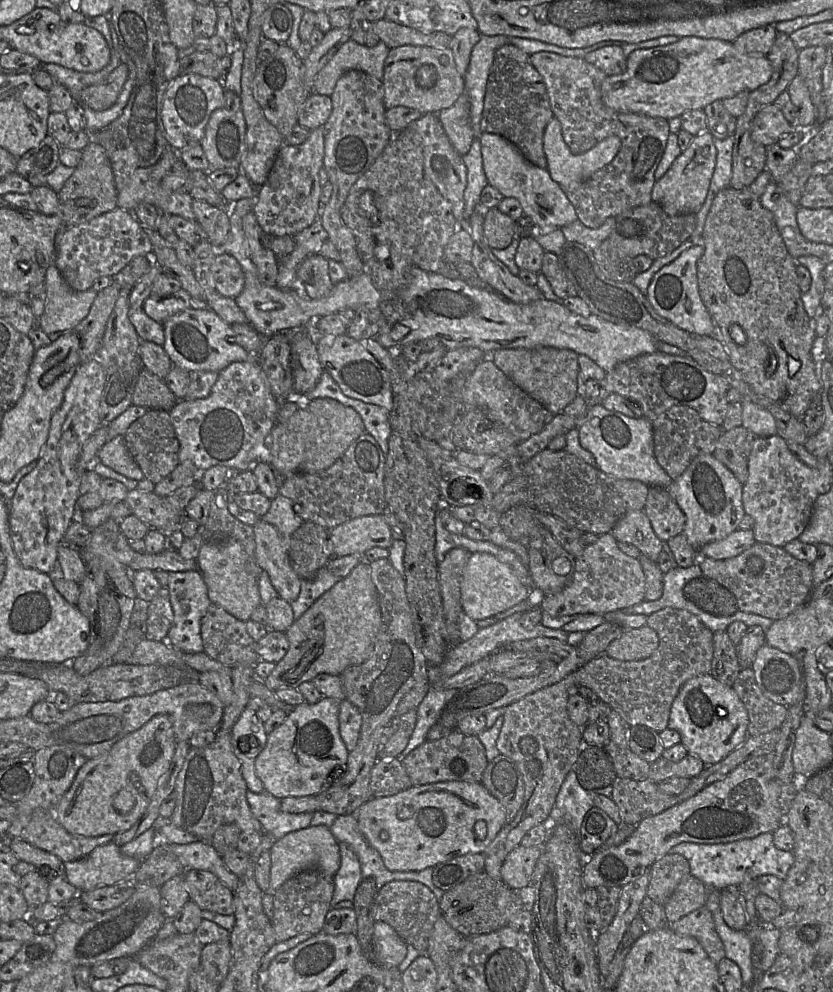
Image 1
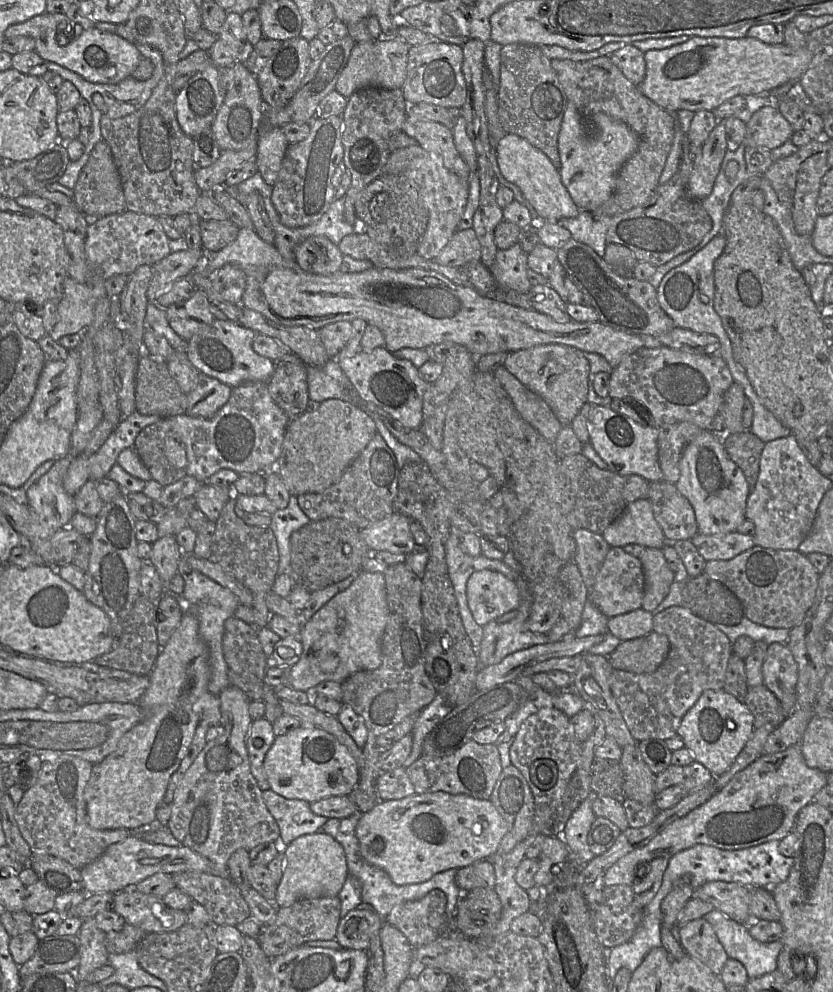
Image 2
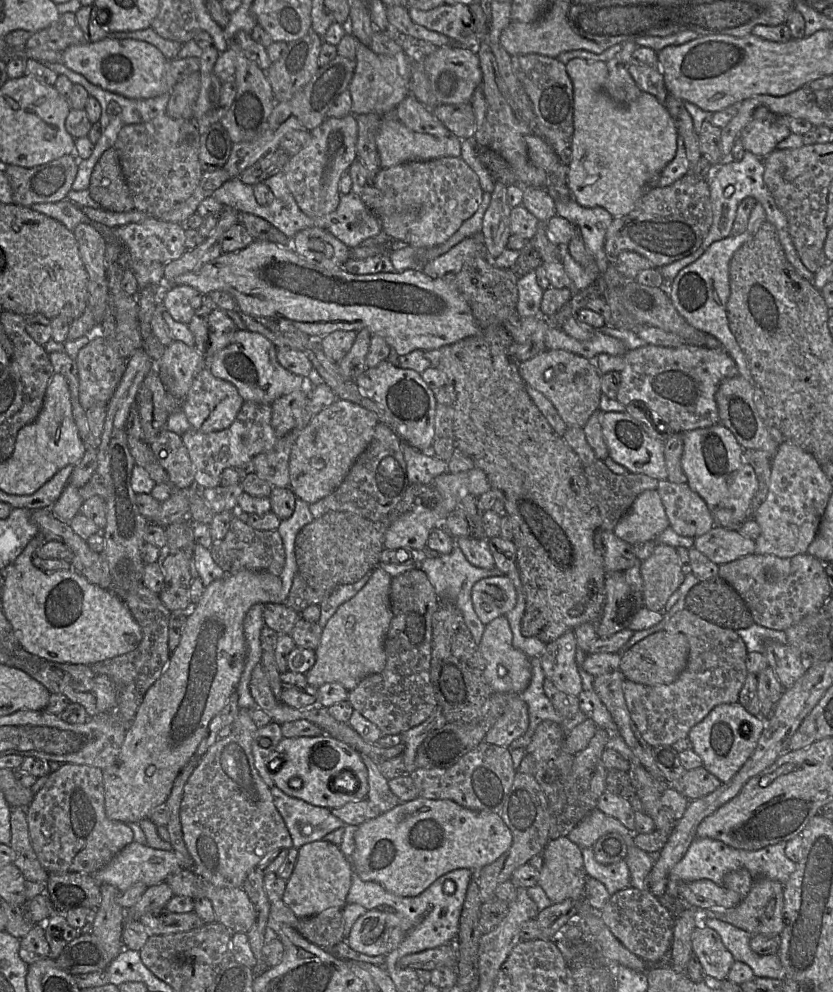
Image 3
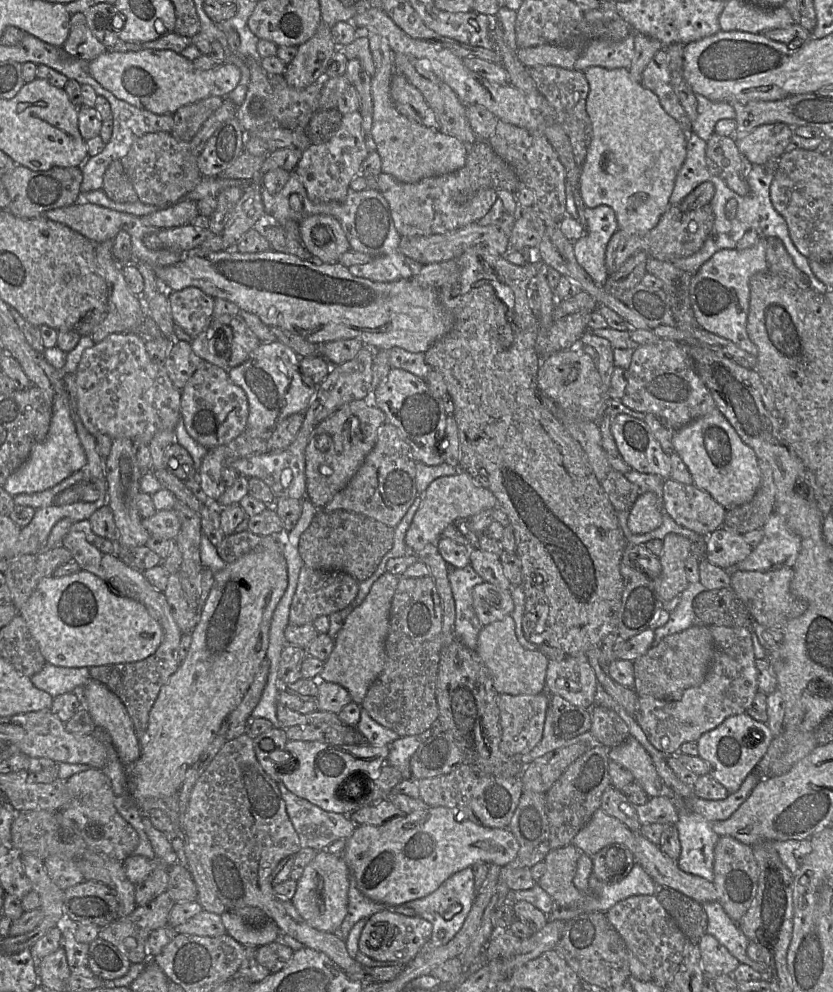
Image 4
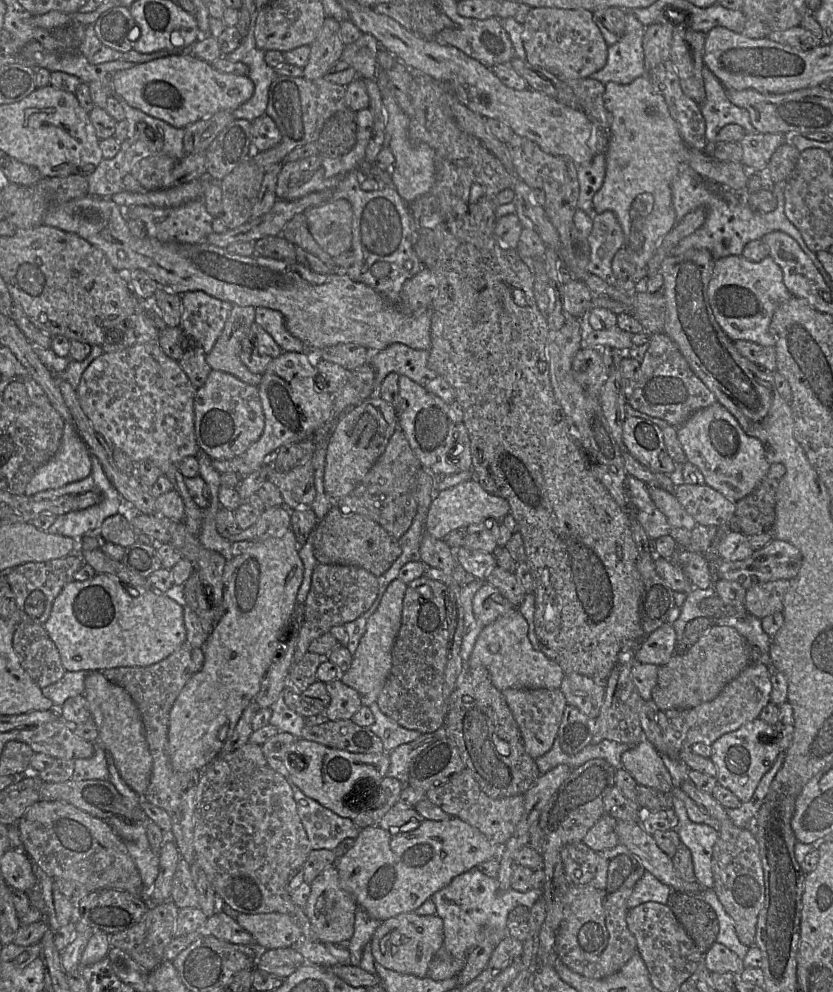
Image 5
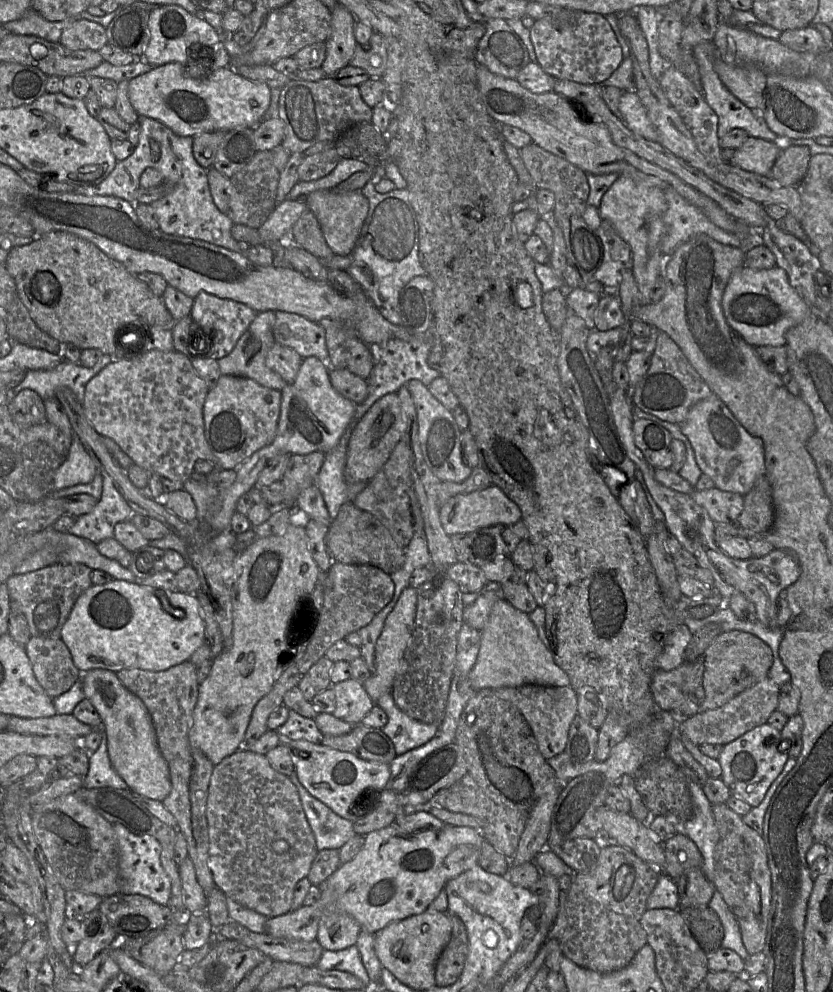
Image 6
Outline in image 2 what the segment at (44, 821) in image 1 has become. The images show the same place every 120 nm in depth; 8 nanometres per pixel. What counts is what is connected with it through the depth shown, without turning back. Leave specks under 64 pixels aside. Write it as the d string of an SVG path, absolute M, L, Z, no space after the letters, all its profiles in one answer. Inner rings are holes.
M67 755L42 762L36 783L25 791L15 811L19 831L33 853L61 858L81 869L100 857L110 845L131 834L124 828L98 830L88 824L84 791L92 768L90 762Z

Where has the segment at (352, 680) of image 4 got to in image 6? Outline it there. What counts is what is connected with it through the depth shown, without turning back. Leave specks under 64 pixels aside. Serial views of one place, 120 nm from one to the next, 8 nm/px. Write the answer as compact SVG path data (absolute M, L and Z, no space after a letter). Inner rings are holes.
M411 587L405 588L395 607L388 614L383 630L375 646L375 671L363 683L363 687L374 703L385 693L391 692L394 678L400 668L405 650L411 640L414 628L417 606L417 590Z

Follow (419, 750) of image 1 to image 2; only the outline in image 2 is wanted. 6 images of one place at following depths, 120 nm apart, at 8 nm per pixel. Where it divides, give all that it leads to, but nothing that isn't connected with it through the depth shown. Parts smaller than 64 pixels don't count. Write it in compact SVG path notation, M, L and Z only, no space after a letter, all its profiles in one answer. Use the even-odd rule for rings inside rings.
M473 740L468 741L453 755L445 757L421 755L414 763L405 768L417 794L442 791L450 794L465 794L483 800L490 800L502 769L497 746L479 744Z

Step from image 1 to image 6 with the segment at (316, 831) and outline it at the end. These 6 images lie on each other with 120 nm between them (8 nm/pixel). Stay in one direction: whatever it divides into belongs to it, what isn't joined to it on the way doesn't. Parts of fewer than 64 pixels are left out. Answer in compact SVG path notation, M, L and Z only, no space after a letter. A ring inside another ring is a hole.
M346 913L324 914L316 940L325 950L343 950L356 944L361 929L357 920Z

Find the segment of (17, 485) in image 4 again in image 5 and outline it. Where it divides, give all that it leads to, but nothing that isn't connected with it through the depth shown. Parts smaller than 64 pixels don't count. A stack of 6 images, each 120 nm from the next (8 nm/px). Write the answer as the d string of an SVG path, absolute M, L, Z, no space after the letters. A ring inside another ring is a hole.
M65 422L61 445L56 454L40 467L25 489L25 496L57 489L91 475L90 452L75 425Z

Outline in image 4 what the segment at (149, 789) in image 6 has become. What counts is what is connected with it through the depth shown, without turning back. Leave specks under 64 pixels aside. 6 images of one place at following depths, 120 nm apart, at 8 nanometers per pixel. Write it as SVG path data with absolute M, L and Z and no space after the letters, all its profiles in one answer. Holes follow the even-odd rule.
M90 678L84 688L86 710L95 726L108 732L120 761L130 765L140 756L140 743L125 705L98 680Z

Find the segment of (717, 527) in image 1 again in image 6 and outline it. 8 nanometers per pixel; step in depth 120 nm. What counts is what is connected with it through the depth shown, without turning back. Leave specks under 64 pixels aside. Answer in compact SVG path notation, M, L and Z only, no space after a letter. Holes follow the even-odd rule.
M716 395L694 404L679 426L681 432L688 438L693 447L695 459L700 470L714 482L717 489L744 496L752 489L760 477L766 475L762 439L750 435L734 417L725 403Z

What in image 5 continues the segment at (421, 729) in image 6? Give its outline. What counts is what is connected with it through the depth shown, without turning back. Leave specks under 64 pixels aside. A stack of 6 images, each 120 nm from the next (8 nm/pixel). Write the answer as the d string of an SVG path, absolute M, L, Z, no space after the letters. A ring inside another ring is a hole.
M377 703L369 707L374 715L375 722L369 727L382 741L385 752L391 752L396 747L407 744L417 739L421 733L400 726L393 719L381 712Z

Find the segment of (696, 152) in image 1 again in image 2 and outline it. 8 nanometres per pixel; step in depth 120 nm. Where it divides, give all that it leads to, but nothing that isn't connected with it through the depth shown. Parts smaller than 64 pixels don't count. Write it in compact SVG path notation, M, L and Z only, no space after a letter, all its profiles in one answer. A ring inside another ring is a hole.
M718 122L702 145L701 154L694 159L693 170L687 183L687 192L691 198L703 201L711 194L727 150L726 130L724 125Z

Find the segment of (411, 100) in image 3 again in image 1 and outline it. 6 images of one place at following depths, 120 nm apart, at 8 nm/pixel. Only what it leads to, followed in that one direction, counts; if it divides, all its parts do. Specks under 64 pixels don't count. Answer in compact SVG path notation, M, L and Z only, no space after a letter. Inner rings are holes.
M425 113L408 127L421 139L423 153L423 171L438 189L440 194L447 199L452 206L452 212L458 226L464 226L464 192L467 186L467 168L455 148L450 143L442 124L435 113Z

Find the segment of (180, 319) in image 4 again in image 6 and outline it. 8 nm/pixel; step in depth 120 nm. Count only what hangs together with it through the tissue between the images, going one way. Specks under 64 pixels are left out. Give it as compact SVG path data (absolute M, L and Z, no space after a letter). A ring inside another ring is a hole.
M200 292L194 298L193 307L190 313L194 323L202 330L205 335L208 336L207 348L209 349L209 353L206 355L206 357L211 357L215 360L219 360L231 353L239 338L247 331L256 315L257 312L255 310L241 302L237 302L231 299L219 298L207 292Z

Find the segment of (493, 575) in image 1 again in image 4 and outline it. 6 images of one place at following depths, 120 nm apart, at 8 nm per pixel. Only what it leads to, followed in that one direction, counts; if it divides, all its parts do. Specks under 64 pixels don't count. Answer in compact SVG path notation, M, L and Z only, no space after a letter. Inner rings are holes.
M483 582L474 587L472 595L475 613L483 627L502 620L514 610L511 590Z

